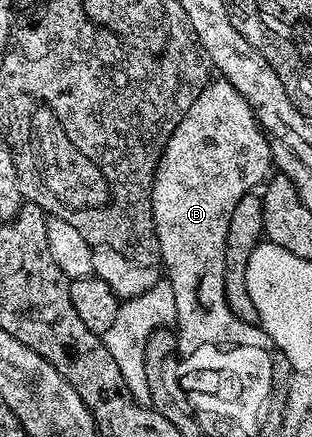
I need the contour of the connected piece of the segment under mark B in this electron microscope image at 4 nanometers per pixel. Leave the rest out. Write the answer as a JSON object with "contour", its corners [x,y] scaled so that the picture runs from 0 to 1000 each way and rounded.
{"contour":[[[721,181],[676,183],[660,206],[628,227],[628,236],[615,236],[615,245],[603,245],[603,254],[590,263],[590,272],[577,272],[577,281],[551,300],[551,309],[538,318],[538,327],[526,336],[526,346],[506,359],[506,387],[497,391],[494,426],[484,437],[487,483],[494,485],[497,529],[513,556],[513,574],[519,577],[516,604],[532,606],[529,632],[545,645],[545,654],[558,666],[564,684],[564,764],[567,796],[583,803],[619,799],[622,792],[641,787],[679,787],[721,796],[744,794],[846,794],[865,799],[872,783],[840,746],[811,732],[785,735],[776,725],[760,725],[737,709],[737,689],[724,682],[724,579],[731,588],[731,506],[744,501],[744,483],[756,483],[756,465],[769,465],[769,455],[782,444],[824,435],[869,403],[872,371],[865,366],[865,323],[859,314],[840,307],[843,288],[833,284],[830,270],[821,265],[801,238],[769,217],[769,208],[756,208],[756,199],[744,199],[744,190],[731,190]]]}

